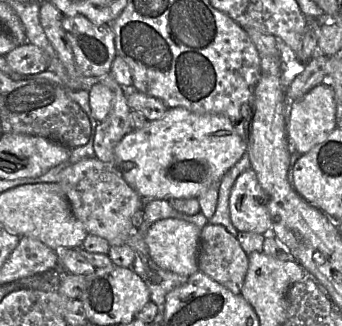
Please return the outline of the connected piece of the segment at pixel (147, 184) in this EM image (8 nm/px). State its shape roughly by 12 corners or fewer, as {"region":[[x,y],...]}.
{"region":[[223,114],[133,129],[114,164],[143,200],[197,198],[247,152]]}

